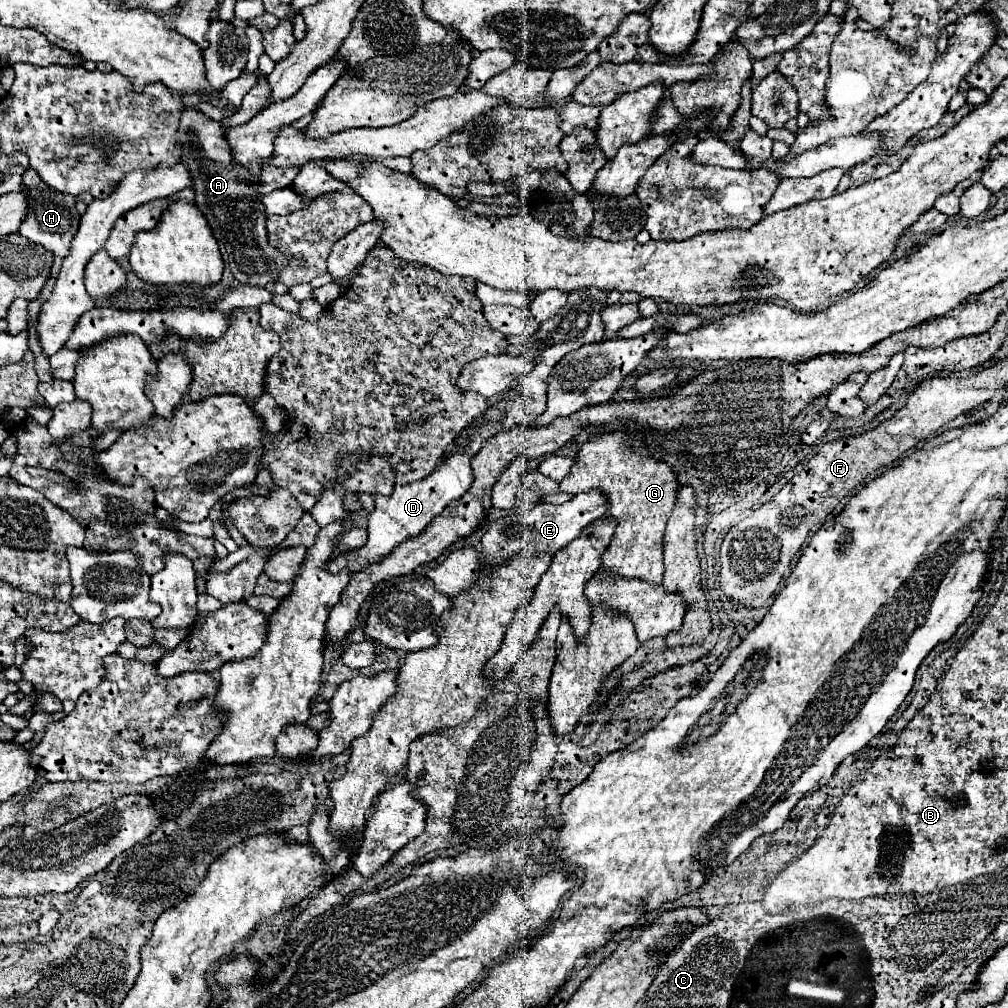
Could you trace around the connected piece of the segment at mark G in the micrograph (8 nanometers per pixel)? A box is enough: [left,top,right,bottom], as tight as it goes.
[559,431,679,585]

